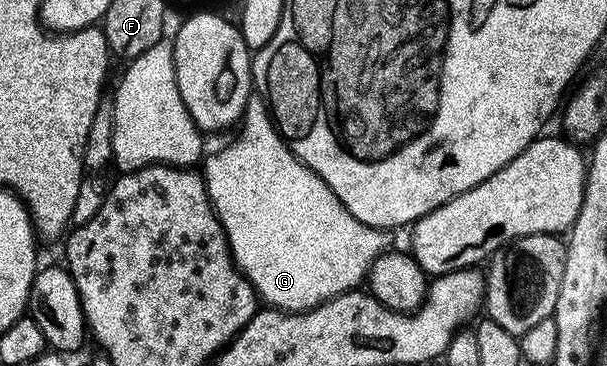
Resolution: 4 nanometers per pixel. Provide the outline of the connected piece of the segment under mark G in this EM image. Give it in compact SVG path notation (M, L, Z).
M252 94L251 98L248 99L247 108L243 110L242 127L243 132L228 147L223 147L220 151L213 152L212 155L210 152L202 160L201 174L203 183L207 187L207 192L211 198L211 204L215 210L215 216L221 221L223 232L227 235L227 244L231 246L231 255L235 258L235 264L239 266L243 276L254 285L256 296L267 307L277 307L281 311L308 311L317 305L321 305L326 299L344 295L346 291L358 288L366 280L367 270L371 268L372 261L392 246L392 232L381 227L367 227L357 221L357 217L353 217L353 213L349 213L349 209L345 209L345 205L341 205L337 193L333 193L333 189L329 189L329 185L325 185L325 181L321 181L321 177L317 177L317 173L313 173L313 169L306 167L291 152L290 146L287 140L283 138L280 128L277 126L262 94Z

